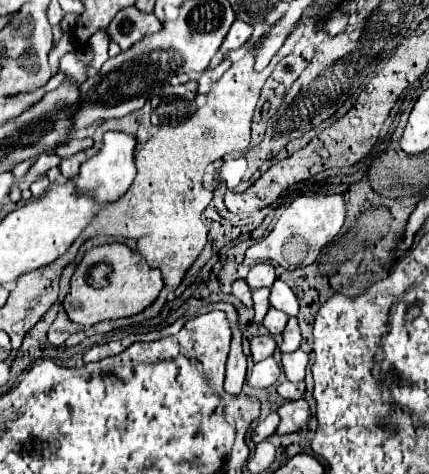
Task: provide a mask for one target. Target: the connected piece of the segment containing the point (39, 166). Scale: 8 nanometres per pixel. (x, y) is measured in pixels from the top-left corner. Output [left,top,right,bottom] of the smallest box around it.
[19,154,61,189]

